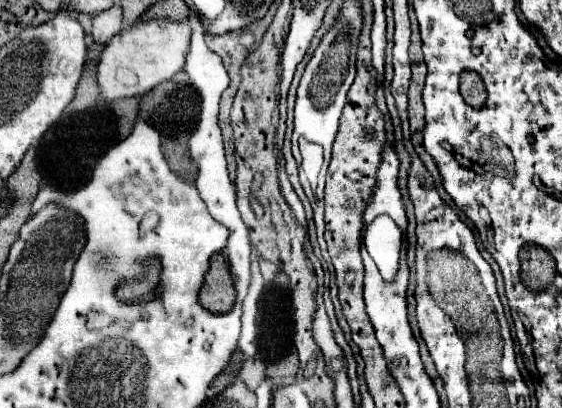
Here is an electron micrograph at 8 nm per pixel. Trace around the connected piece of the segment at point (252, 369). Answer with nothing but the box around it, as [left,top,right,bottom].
[240,358,266,390]

